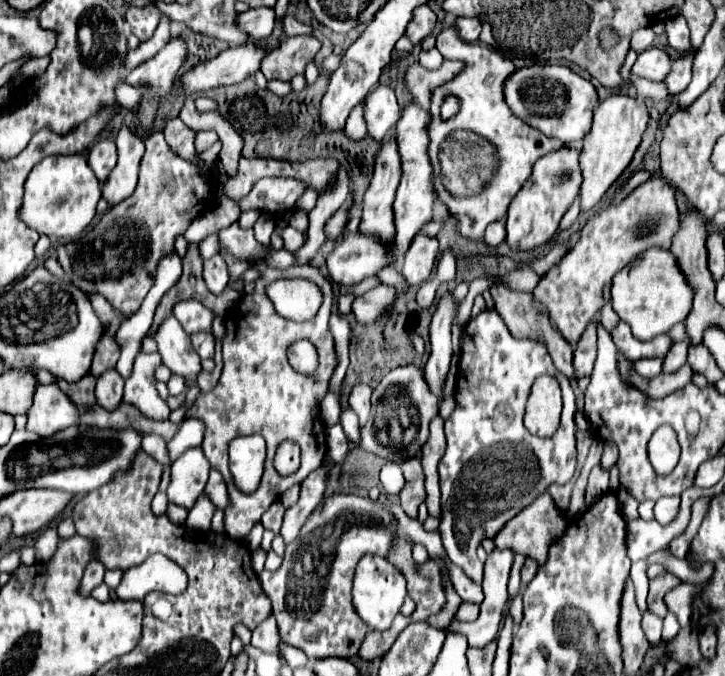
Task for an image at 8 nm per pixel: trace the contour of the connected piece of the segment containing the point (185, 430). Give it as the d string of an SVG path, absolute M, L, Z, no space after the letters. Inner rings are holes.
M183 420L181 424L181 434L175 434L171 442L167 442L169 448L169 462L175 462L175 458L179 458L179 454L183 454L185 450L199 446L203 440L203 422L199 420Z

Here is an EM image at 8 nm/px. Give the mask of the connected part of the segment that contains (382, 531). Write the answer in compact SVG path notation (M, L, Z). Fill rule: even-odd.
M355 494L325 498L307 518L301 534L287 544L281 568L275 572L265 570L261 588L273 602L281 640L303 650L309 660L357 656L369 628L351 606L351 578L363 554L389 558L395 534L397 520L375 500Z

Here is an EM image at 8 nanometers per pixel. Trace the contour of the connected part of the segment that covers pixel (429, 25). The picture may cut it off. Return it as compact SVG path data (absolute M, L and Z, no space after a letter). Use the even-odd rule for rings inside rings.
M425 4L425 6L419 6L419 8L415 10L415 16L413 16L413 20L409 22L405 34L409 36L409 40L411 40L413 44L421 44L423 38L433 32L435 22L437 22L435 12L433 12L427 4Z

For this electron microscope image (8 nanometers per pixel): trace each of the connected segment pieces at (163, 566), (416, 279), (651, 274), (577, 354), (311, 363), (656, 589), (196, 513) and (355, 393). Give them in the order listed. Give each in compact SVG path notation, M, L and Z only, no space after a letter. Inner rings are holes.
M153 554L143 564L125 570L115 592L121 600L143 600L149 592L155 590L165 594L181 594L185 588L187 574L163 554Z
M419 232L413 238L413 244L405 254L403 270L401 270L401 274L407 278L407 282L411 286L417 286L417 284L425 282L431 276L437 254L439 254L437 238L427 236L425 232Z
M651 248L615 274L611 296L615 314L631 326L631 334L635 334L635 338L639 340L651 340L687 318L693 292L681 270L677 268L673 254L661 248Z
M595 320L585 328L583 336L575 344L573 352L573 366L575 366L575 380L589 376L593 370L593 362L597 356L597 334L595 334Z
M295 340L287 348L287 358L289 358L289 364L303 374L311 374L317 366L317 352L309 340Z
M657 576L651 580L651 586L649 586L649 601L653 601L653 606L663 606L660 597L662 594L667 594L669 590L673 590L677 584L681 584L681 580L677 576ZM658 596L657 601L653 599Z
M199 496L195 506L191 508L185 526L191 526L193 530L207 530L211 526L211 516L215 512L215 506L209 502L207 496Z
M359 384L351 390L351 396L349 396L349 404L351 408L355 410L355 414L359 416L359 422L361 422L361 428L365 426L367 422L367 416L369 416L369 408L371 408L371 392L373 388L371 386L365 386L365 384Z

